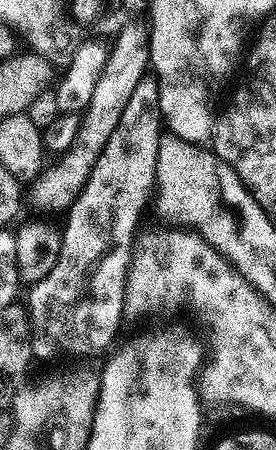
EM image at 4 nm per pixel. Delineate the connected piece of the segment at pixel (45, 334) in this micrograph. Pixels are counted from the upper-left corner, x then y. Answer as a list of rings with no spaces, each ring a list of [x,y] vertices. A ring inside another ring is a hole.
[[[146,73],[135,85],[115,133],[107,137],[103,153],[95,161],[89,180],[77,194],[77,200],[69,206],[64,216],[65,227],[61,231],[61,248],[55,261],[55,269],[43,277],[43,281],[28,288],[27,310],[33,325],[33,358],[37,361],[51,361],[53,339],[57,337],[57,327],[53,325],[57,309],[71,303],[79,289],[83,287],[83,273],[91,261],[101,261],[107,255],[105,241],[111,231],[125,229],[125,235],[138,232],[137,217],[145,205],[145,197],[154,188],[157,177],[157,149],[163,134],[163,120],[159,109],[159,89],[157,80]],[[69,287],[69,295],[65,293]],[[71,287],[75,289],[71,293]]]

